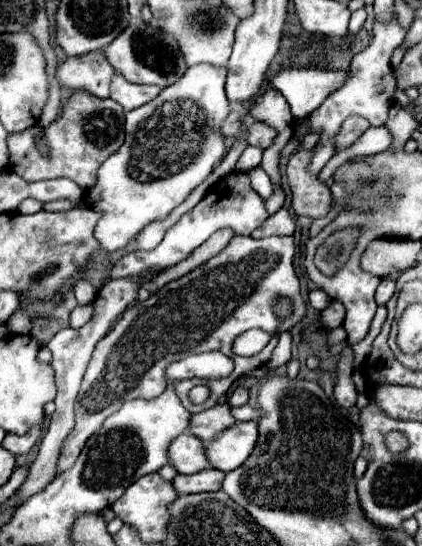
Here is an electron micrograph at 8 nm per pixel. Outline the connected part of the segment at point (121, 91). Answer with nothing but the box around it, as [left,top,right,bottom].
[110,72,162,112]

